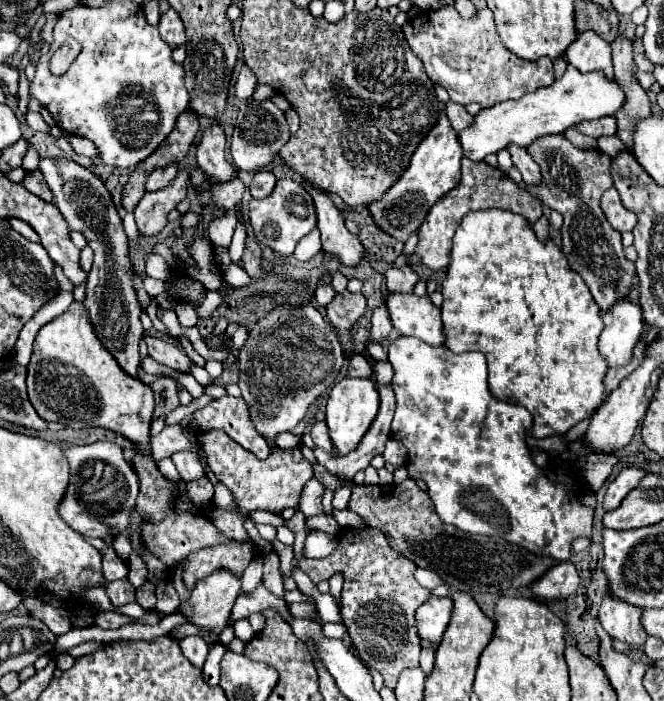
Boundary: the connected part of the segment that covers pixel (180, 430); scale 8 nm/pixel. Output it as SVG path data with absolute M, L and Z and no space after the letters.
M180 423L166 425L158 435L154 435L150 439L150 451L152 451L152 459L154 461L160 461L162 457L170 457L176 451L194 451L198 455L198 459L200 459L200 465L202 465L204 473L210 473L208 463L200 455L200 445L198 443L192 443L184 435L184 427Z

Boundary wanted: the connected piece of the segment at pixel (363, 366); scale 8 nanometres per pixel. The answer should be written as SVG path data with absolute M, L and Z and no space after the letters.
M354 353L354 355L350 357L350 361L348 361L346 375L348 375L348 377L358 377L358 375L370 375L370 373L372 373L372 369L370 369L366 357L360 355L360 353Z

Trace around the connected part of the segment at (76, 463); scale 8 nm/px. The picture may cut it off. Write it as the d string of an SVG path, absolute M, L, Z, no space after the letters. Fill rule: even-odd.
M96 441L84 447L64 449L72 467L72 485L68 485L68 499L60 507L60 515L72 529L84 537L114 539L130 523L130 513L136 507L138 477L122 457L122 449L110 441ZM116 529L116 535L110 531Z

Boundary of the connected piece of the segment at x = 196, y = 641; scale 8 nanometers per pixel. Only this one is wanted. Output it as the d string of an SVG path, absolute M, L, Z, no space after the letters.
M188 636L180 641L184 656L195 666L202 668L209 652L209 645L198 636Z

